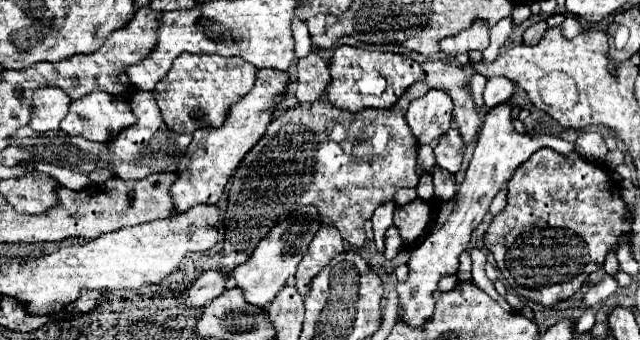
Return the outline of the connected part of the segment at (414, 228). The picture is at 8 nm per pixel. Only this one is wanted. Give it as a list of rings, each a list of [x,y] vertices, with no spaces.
[[[415,198],[413,202],[399,206],[395,210],[395,226],[399,228],[405,243],[414,243],[419,236],[423,236],[423,232],[429,226],[429,220],[431,220],[431,206],[421,198]]]

